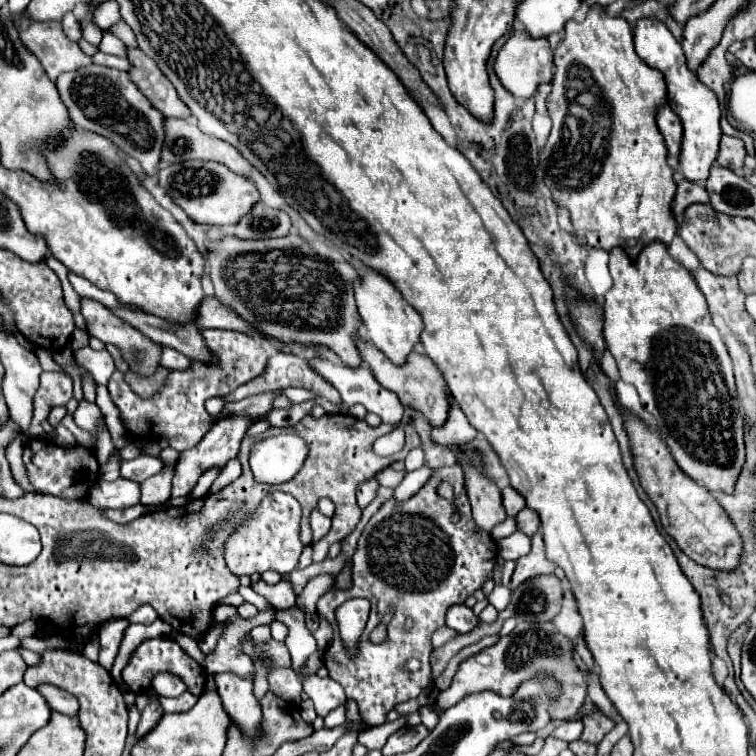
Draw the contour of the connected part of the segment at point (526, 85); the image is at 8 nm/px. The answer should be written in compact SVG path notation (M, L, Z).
M515 31L499 51L495 73L505 85L505 89L509 89L517 99L529 99L541 83L549 83L553 79L555 65L553 65L553 51L549 47L549 41L545 37L535 39L529 37L527 33Z

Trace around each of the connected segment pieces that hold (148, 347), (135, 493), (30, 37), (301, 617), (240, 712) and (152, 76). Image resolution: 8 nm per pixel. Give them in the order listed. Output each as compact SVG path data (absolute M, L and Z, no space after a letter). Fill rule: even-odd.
M81 299L81 315L87 321L87 331L91 337L97 337L103 343L113 343L119 351L123 361L129 365L129 369L133 373L137 373L139 377L149 377L157 371L159 361L161 361L161 345L151 341L149 337L141 335L137 329L133 329L129 323L121 321L119 317L115 317L115 313L111 313L111 309L107 309L105 305L101 305L99 301L93 299Z
M99 479L89 487L87 501L97 509L127 509L131 505L137 505L141 497L139 483L117 479L117 481L103 481Z
M33 21L19 33L19 39L27 51L41 61L45 73L53 81L65 71L77 71L91 65L91 57L87 57L75 41L65 37L59 21Z
M299 607L287 609L287 611L277 611L277 621L283 621L288 628L285 639L292 659L291 669L301 669L311 653L317 651L315 639L311 631L305 627L305 613Z
M219 673L215 675L215 687L229 717L235 719L245 735L257 737L261 707L253 695L253 679L237 677L235 673Z
M127 47L127 59L131 63L129 69L131 81L137 85L137 89L149 99L149 103L157 111L165 113L165 117L179 117L179 119L191 115L189 109L185 109L185 103L179 101L173 85L165 81L165 77L161 77L157 65L153 65L153 61L145 57L145 53L141 53L135 47Z

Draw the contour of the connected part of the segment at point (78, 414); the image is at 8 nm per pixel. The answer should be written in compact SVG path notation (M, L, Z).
M87 401L79 403L79 407L75 411L75 423L81 429L87 429L95 435L95 431L97 431L95 425L99 419L101 419L101 409L95 403L87 403Z

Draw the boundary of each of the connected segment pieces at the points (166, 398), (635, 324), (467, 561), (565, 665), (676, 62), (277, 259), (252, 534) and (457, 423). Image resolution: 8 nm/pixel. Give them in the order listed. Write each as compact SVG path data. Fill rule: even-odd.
M203 329L209 349L219 357L217 365L197 365L193 363L187 371L171 371L165 387L153 399L141 399L131 391L131 387L123 381L123 373L115 371L109 381L109 393L113 403L121 411L121 423L125 429L137 437L149 437L155 431L155 439L165 435L169 437L169 445L177 451L191 449L201 441L207 433L205 421L209 421L209 413L205 411L205 401L211 397L221 397L235 391L239 385L257 377L265 369L265 349L247 333L227 331L227 329Z
M649 243L639 253L637 261L627 261L623 249L613 249L613 253L609 253L609 271L613 287L605 295L603 335L607 349L617 361L621 379L637 389L641 405L655 417L661 437L681 471L705 489L733 493L745 465L745 419L739 409L731 357L711 321L703 293L691 273L675 263L661 243Z
M459 465L435 469L435 475L419 489L417 495L403 503L389 499L371 517L359 537L357 553L353 555L351 587L329 591L317 601L317 613L331 625L335 625L333 613L341 603L353 597L367 597L371 601L371 615L361 637L361 653L349 661L349 657L345 657L345 649L341 649L337 629L333 633L333 643L325 651L329 677L345 689L347 697L359 703L365 725L383 725L387 721L387 713L395 705L423 693L431 681L429 655L433 651L433 631L445 625L445 613L451 605L465 603L465 599L493 575L495 561L497 543L489 535L481 533L471 517L471 505L465 497L465 479ZM443 479L453 487L453 501L437 495L437 485ZM453 513L459 513L457 523L451 523ZM389 605L395 605L395 615L387 623L387 639L383 643L371 643L369 633L381 623ZM407 617L413 619L411 629L405 629ZM411 657L417 657L423 665L415 673L401 669Z
M551 621L535 623L535 625L519 623L509 635L501 637L495 645L465 659L459 665L451 687L437 695L437 705L443 709L449 709L449 707L457 705L465 695L481 693L481 691L495 691L501 697L511 697L519 689L521 683L529 681L529 679L537 679L541 673L547 677L553 677L561 689L559 699L555 701L555 705L549 707L551 719L565 721L565 719L575 717L585 701L587 679L585 679L585 673L581 673L581 669L577 667L577 663L573 659L571 641L565 635L561 635L553 627Z
M643 17L633 27L633 39L635 39L635 51L637 55L653 69L659 69L667 81L667 97L673 111L679 115L683 123L683 141L681 141L681 153L679 153L679 171L685 175L687 181L697 183L705 181L709 177L709 169L719 153L719 141L721 141L721 109L715 93L709 93L705 85L699 85L697 75L687 69L685 55L679 45L679 41L671 35L667 25L659 19Z
M223 235L221 239L205 239L205 253L209 259L209 277L215 285L215 297L257 329L259 335L281 343L295 341L325 345L335 351L345 365L357 367L361 363L355 337L363 321L357 313L353 297L353 281L357 281L359 275L347 261L335 265L333 261L317 255L309 243L297 235L287 235L283 239L239 239L235 235Z
M273 491L259 503L257 511L247 517L245 523L237 525L237 529L229 535L225 543L225 563L231 573L237 577L251 575L255 571L263 573L267 569L275 569L281 575L291 573L303 551L299 541L299 521L301 521L301 505L287 493Z
M453 405L453 413L449 413L449 421L445 429L431 429L431 441L437 445L449 445L453 441L465 445L477 437L477 431L469 425L467 417L461 413L457 405Z

